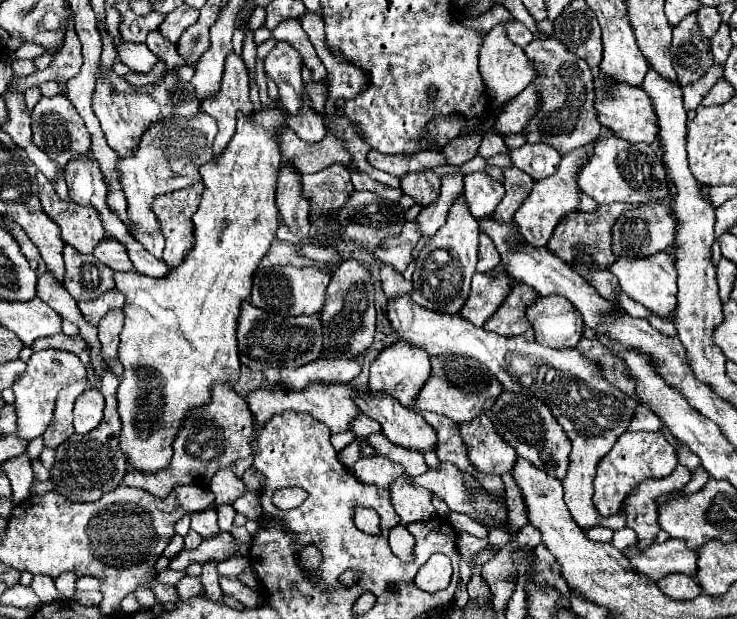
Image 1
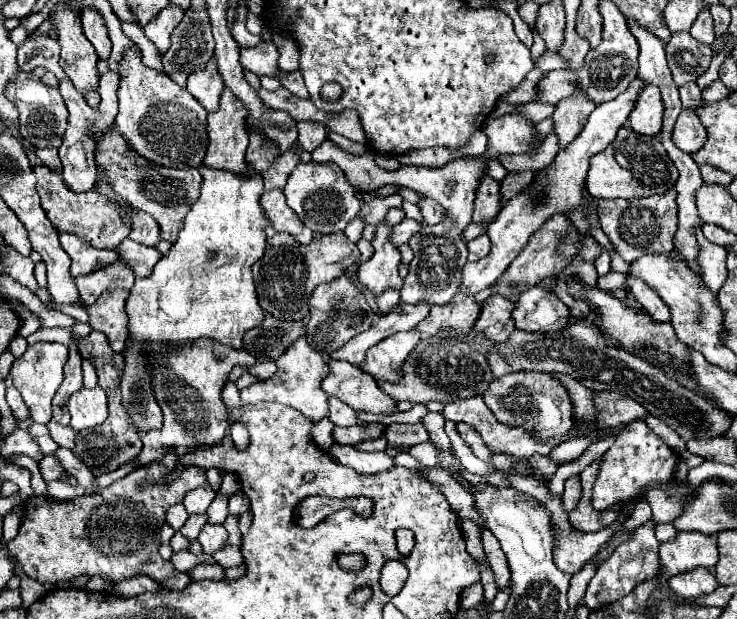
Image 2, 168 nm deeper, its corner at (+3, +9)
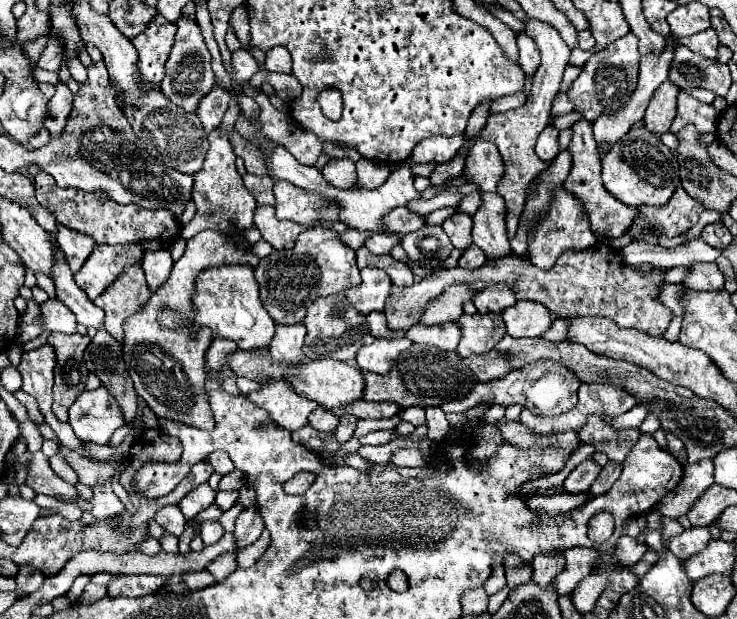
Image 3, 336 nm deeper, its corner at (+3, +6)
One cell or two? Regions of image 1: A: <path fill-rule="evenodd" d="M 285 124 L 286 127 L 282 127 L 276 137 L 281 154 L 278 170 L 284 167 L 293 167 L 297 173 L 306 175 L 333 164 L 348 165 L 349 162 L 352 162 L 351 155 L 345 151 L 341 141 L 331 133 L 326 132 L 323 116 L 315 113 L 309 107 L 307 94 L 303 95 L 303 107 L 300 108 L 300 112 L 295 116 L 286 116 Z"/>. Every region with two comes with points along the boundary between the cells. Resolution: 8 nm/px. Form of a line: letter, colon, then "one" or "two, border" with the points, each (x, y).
A: two, border (286, 126), (306, 143), (309, 142), (311, 144), (319, 142), (326, 132)

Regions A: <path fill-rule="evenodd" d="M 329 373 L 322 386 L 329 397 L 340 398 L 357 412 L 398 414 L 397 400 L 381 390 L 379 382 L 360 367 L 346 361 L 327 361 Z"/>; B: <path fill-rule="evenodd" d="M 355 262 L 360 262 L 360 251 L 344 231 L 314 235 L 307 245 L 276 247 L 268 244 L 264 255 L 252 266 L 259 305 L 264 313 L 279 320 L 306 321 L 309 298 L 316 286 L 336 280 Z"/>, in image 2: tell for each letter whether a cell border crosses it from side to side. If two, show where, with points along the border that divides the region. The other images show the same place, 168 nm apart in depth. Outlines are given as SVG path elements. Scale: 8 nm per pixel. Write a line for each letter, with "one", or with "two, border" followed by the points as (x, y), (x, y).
A: one
B: one

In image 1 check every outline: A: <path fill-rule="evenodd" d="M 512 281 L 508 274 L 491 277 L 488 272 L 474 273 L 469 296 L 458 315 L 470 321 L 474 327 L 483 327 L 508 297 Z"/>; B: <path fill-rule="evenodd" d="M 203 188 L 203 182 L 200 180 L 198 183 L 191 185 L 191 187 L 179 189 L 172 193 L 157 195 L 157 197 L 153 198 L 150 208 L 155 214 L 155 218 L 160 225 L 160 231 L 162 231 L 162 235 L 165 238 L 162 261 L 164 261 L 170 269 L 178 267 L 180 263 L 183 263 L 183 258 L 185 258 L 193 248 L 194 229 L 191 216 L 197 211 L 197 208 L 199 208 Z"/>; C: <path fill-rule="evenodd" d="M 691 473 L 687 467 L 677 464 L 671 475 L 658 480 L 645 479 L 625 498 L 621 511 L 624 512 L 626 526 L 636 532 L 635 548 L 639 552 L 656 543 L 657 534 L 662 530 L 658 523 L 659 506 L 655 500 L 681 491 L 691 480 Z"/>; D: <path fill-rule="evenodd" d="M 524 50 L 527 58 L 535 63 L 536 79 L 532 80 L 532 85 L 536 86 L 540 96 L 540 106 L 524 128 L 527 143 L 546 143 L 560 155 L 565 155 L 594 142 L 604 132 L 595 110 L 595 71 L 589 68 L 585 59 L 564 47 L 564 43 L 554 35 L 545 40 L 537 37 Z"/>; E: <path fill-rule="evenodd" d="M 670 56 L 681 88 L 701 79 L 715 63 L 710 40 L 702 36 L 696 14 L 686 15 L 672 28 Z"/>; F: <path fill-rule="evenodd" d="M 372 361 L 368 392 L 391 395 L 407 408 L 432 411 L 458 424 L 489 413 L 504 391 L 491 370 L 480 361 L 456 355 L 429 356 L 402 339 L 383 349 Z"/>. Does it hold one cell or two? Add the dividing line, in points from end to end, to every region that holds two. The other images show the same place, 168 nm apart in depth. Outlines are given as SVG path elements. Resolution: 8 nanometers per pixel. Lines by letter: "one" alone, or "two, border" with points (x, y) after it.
A: one
B: one
C: one
D: one
E: one
F: two, border (430, 356), (430, 370), (425, 382), (413, 399), (413, 408)

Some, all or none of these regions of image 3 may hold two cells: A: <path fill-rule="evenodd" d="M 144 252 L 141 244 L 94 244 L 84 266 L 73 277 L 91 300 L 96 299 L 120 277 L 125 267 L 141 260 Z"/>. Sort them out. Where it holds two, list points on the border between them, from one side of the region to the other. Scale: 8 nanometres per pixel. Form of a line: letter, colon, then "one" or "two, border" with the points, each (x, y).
A: one

